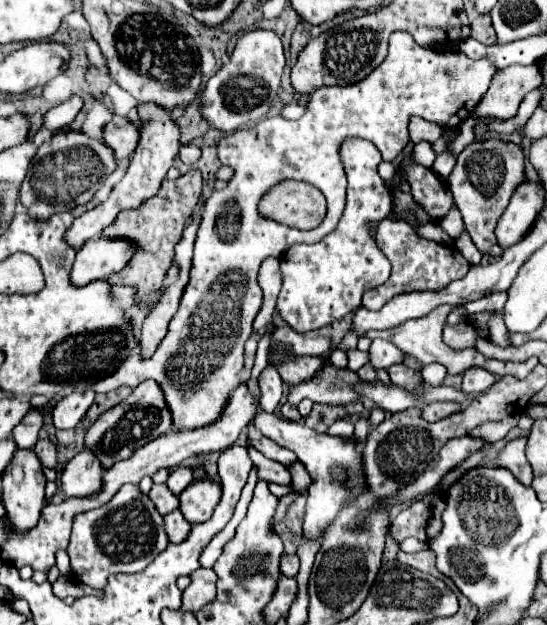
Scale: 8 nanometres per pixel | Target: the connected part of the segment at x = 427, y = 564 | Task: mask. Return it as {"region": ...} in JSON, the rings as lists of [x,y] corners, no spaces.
{"region":[[[403,550],[397,552],[397,560],[415,568],[415,570],[421,570],[421,572],[427,572],[427,574],[435,574],[437,578],[441,580],[447,580],[447,576],[443,576],[437,568],[435,568],[435,552],[431,550],[423,550],[423,552],[413,552],[413,554],[407,554]]]}

